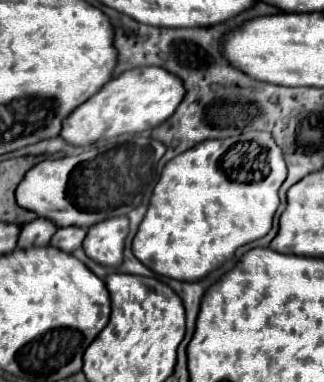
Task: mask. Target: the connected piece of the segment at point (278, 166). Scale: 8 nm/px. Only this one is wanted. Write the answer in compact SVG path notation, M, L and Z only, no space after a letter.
M254 133L250 145L262 153L262 177L254 177L254 181L234 181L234 177L222 169L222 157L226 157L234 145L238 145L238 141L202 141L186 153L176 155L164 167L146 217L132 241L132 253L154 273L178 281L198 281L230 259L238 247L270 231L280 205L278 189L286 179L282 149L270 133Z

